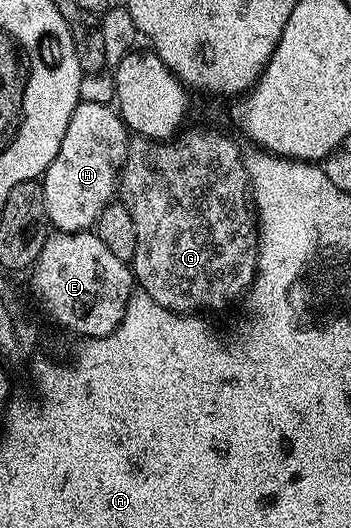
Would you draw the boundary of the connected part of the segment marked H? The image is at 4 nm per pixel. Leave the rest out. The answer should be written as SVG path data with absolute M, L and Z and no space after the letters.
M82 101L75 106L65 129L65 137L61 141L61 149L41 176L47 221L55 231L89 231L98 224L101 213L116 198L128 146L127 126L123 124L123 118L114 106Z

